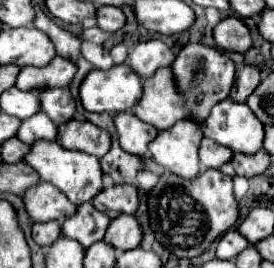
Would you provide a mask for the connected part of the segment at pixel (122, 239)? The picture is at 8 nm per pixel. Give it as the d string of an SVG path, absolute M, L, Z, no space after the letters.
M135 215L115 217L105 235L105 241L119 251L131 251L131 249L139 247L141 239L143 239L143 233L141 233L141 227L139 227L139 221L135 219Z

